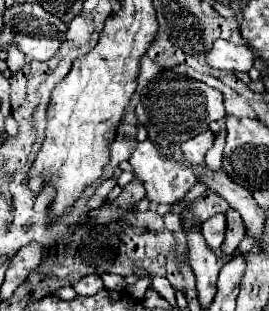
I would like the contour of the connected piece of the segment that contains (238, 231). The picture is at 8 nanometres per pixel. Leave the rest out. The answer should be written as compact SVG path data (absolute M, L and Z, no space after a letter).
M228 210L226 212L226 222L228 222L228 226L226 226L226 240L224 240L224 244L222 244L220 250L222 250L222 254L228 256L228 254L232 254L238 248L240 240L246 236L246 230L244 230L240 212Z

